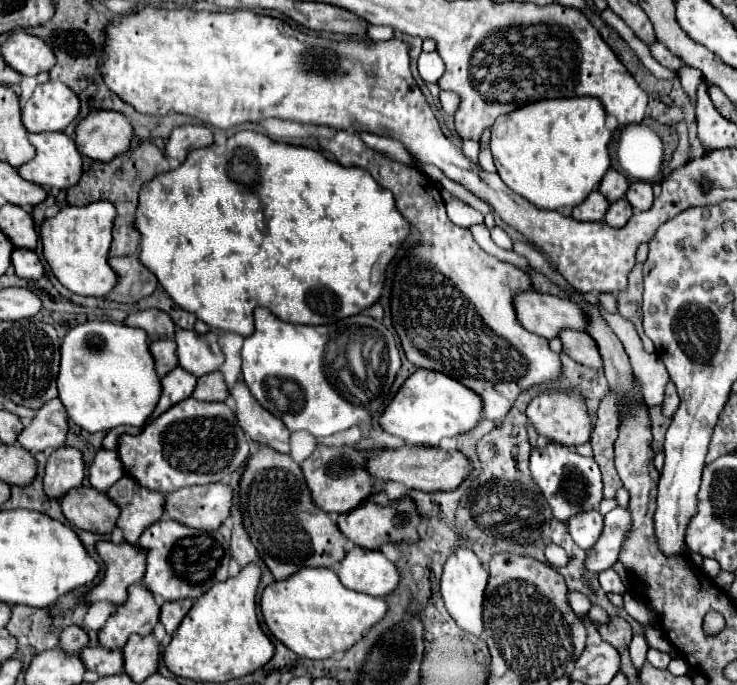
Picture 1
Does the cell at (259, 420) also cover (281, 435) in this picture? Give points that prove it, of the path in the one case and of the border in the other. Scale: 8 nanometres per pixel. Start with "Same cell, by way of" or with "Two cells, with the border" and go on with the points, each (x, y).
Same cell, by way of (260, 424)

